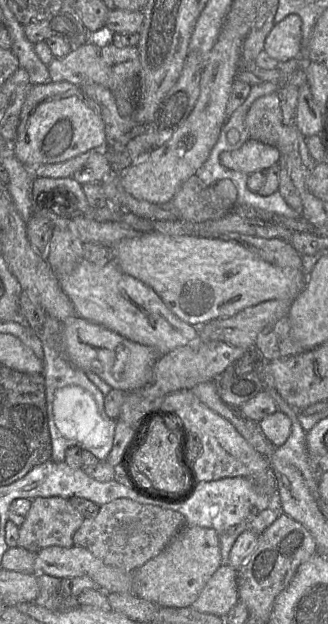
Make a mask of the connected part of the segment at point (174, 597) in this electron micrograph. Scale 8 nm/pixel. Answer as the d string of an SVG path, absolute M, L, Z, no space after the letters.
M188 525L157 556L132 571L133 594L164 608L188 607L220 566L221 550L217 532Z

